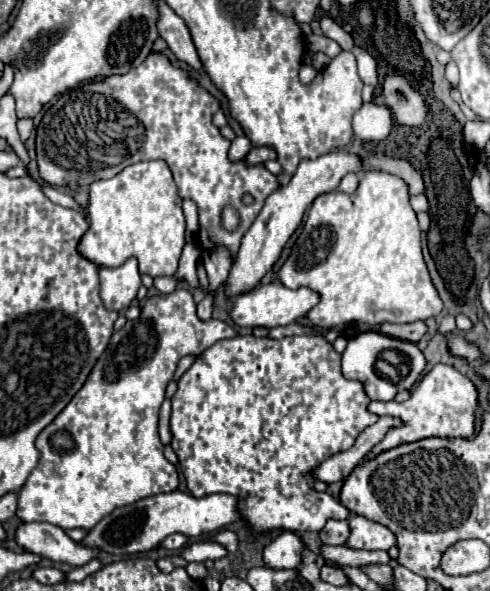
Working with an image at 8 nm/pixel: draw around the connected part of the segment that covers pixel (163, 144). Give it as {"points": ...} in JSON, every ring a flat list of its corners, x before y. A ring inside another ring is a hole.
{"points":[[152,52,138,68,124,76,110,76,98,82,84,84,72,92,66,92,58,98,54,106,48,108,44,114,38,130,36,130,36,154,38,154,38,168,44,182,50,186,90,186,96,180,112,178,118,172,122,172,126,166,142,162,142,160,164,160,168,162,174,182,178,186,180,198,190,198,198,206,198,232,196,242,202,250,216,250,218,246,224,246,232,260,236,258,236,252,240,248,240,240,244,232,252,226,258,212,264,206,264,200,280,188,278,178,266,170,264,164,246,164,246,160,230,162,228,148,230,140,226,140,220,130,212,124,214,112,220,110,220,102,204,90,196,80,190,78,190,74,182,68,176,68,170,64,170,60,162,52],[250,192,254,196,254,202,246,206,242,202,242,196],[230,204,240,214,240,228,236,232,226,232,220,226,220,212,222,208]]}

